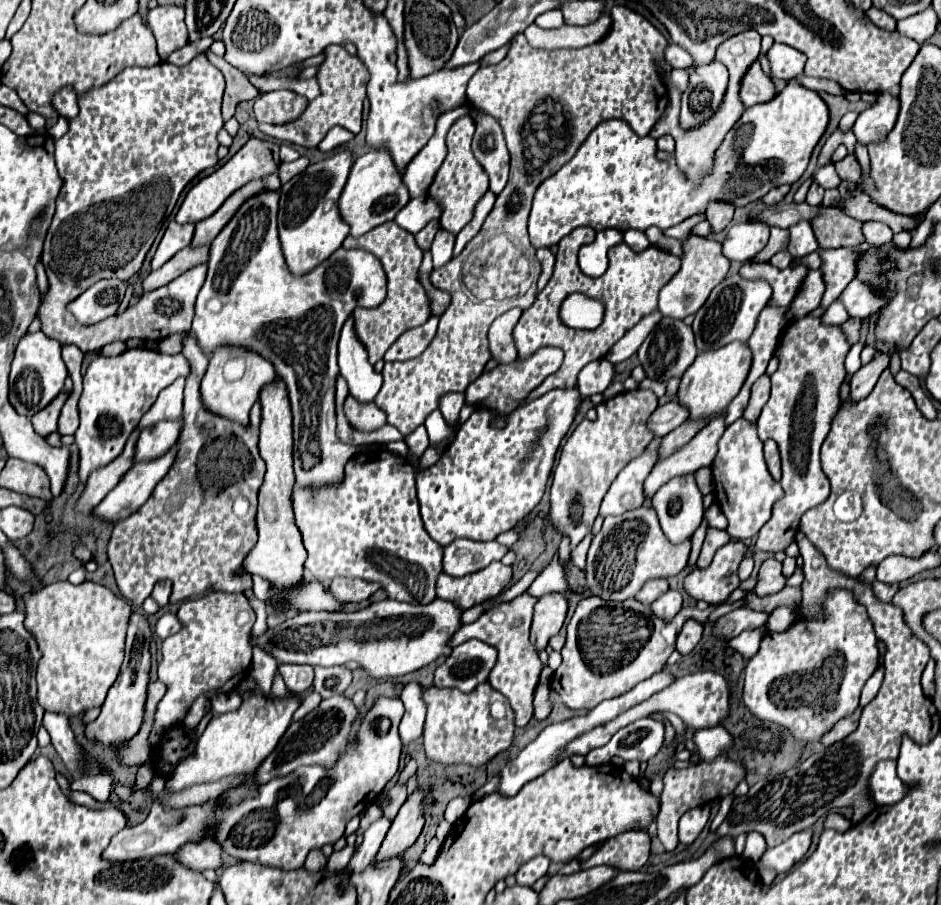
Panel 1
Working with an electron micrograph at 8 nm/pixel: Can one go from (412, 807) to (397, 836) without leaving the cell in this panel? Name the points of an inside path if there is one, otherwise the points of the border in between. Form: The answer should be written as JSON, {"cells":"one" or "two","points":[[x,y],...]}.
{"cells":"one","points":[[405,822]]}

